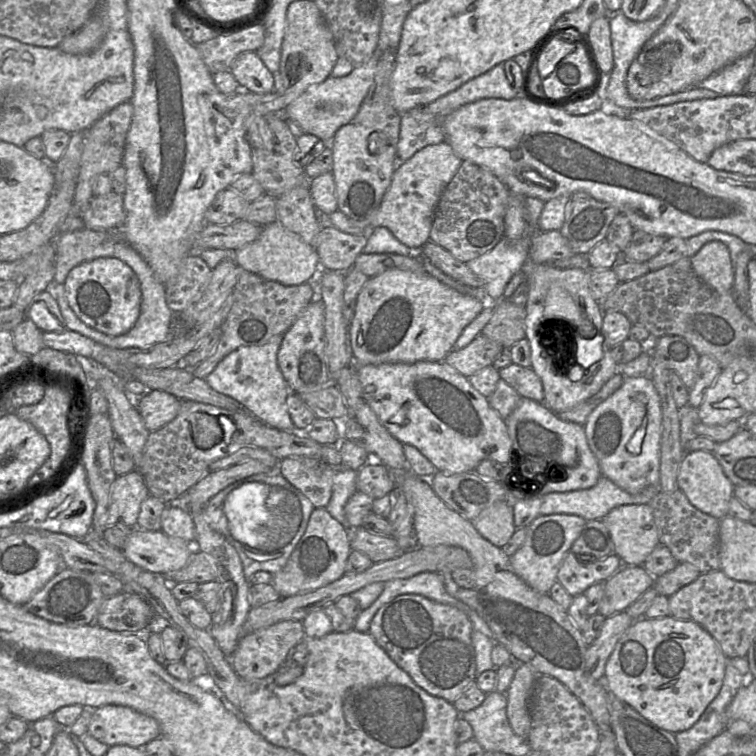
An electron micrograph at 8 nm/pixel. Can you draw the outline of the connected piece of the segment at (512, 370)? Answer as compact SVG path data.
M512 363L499 370L500 379L503 379L522 398L528 398L544 403L544 390L541 379L531 367L523 367Z

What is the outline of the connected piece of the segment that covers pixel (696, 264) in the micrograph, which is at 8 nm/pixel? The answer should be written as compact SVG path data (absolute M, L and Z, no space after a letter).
M721 241L706 243L690 257L696 275L719 293L730 292L734 286L734 269L728 247Z

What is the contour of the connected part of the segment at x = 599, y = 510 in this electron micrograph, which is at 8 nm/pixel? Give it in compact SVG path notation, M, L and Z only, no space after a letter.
M603 475L597 484L588 489L568 492L551 492L542 497L540 515L570 514L588 520L602 520L612 509L621 505L649 504L658 492L658 486L651 486L638 494L630 494Z

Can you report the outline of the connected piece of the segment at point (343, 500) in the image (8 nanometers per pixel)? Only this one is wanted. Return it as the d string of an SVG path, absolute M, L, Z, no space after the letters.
M334 468L333 492L325 509L351 533L353 529L357 528L350 528L345 516L344 508L350 497L358 491L357 471L350 468Z

